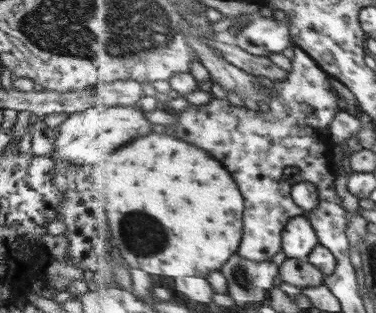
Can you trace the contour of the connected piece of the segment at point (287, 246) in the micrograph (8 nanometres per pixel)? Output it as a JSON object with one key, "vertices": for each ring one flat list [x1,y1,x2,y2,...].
{"vertices":[[304,216,290,219,281,238,280,248,290,259,309,260,312,251,319,247,318,236,311,221]]}

